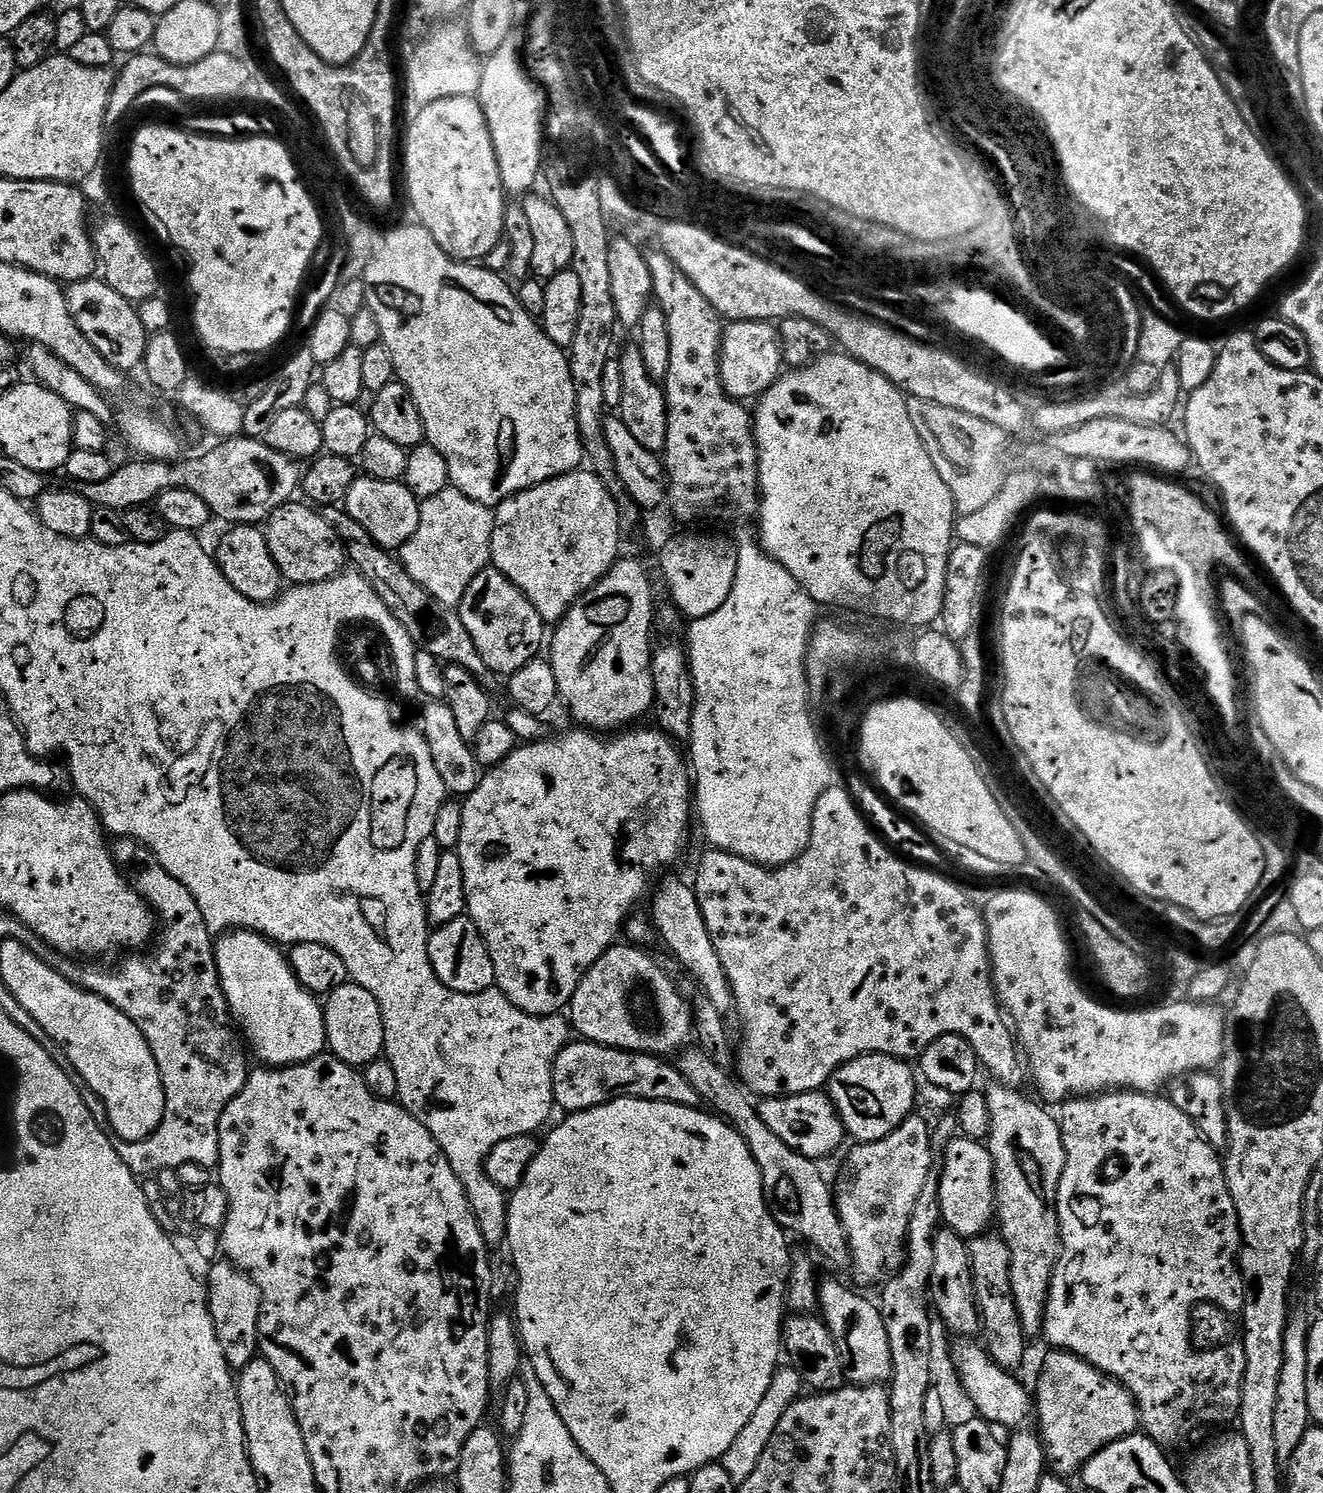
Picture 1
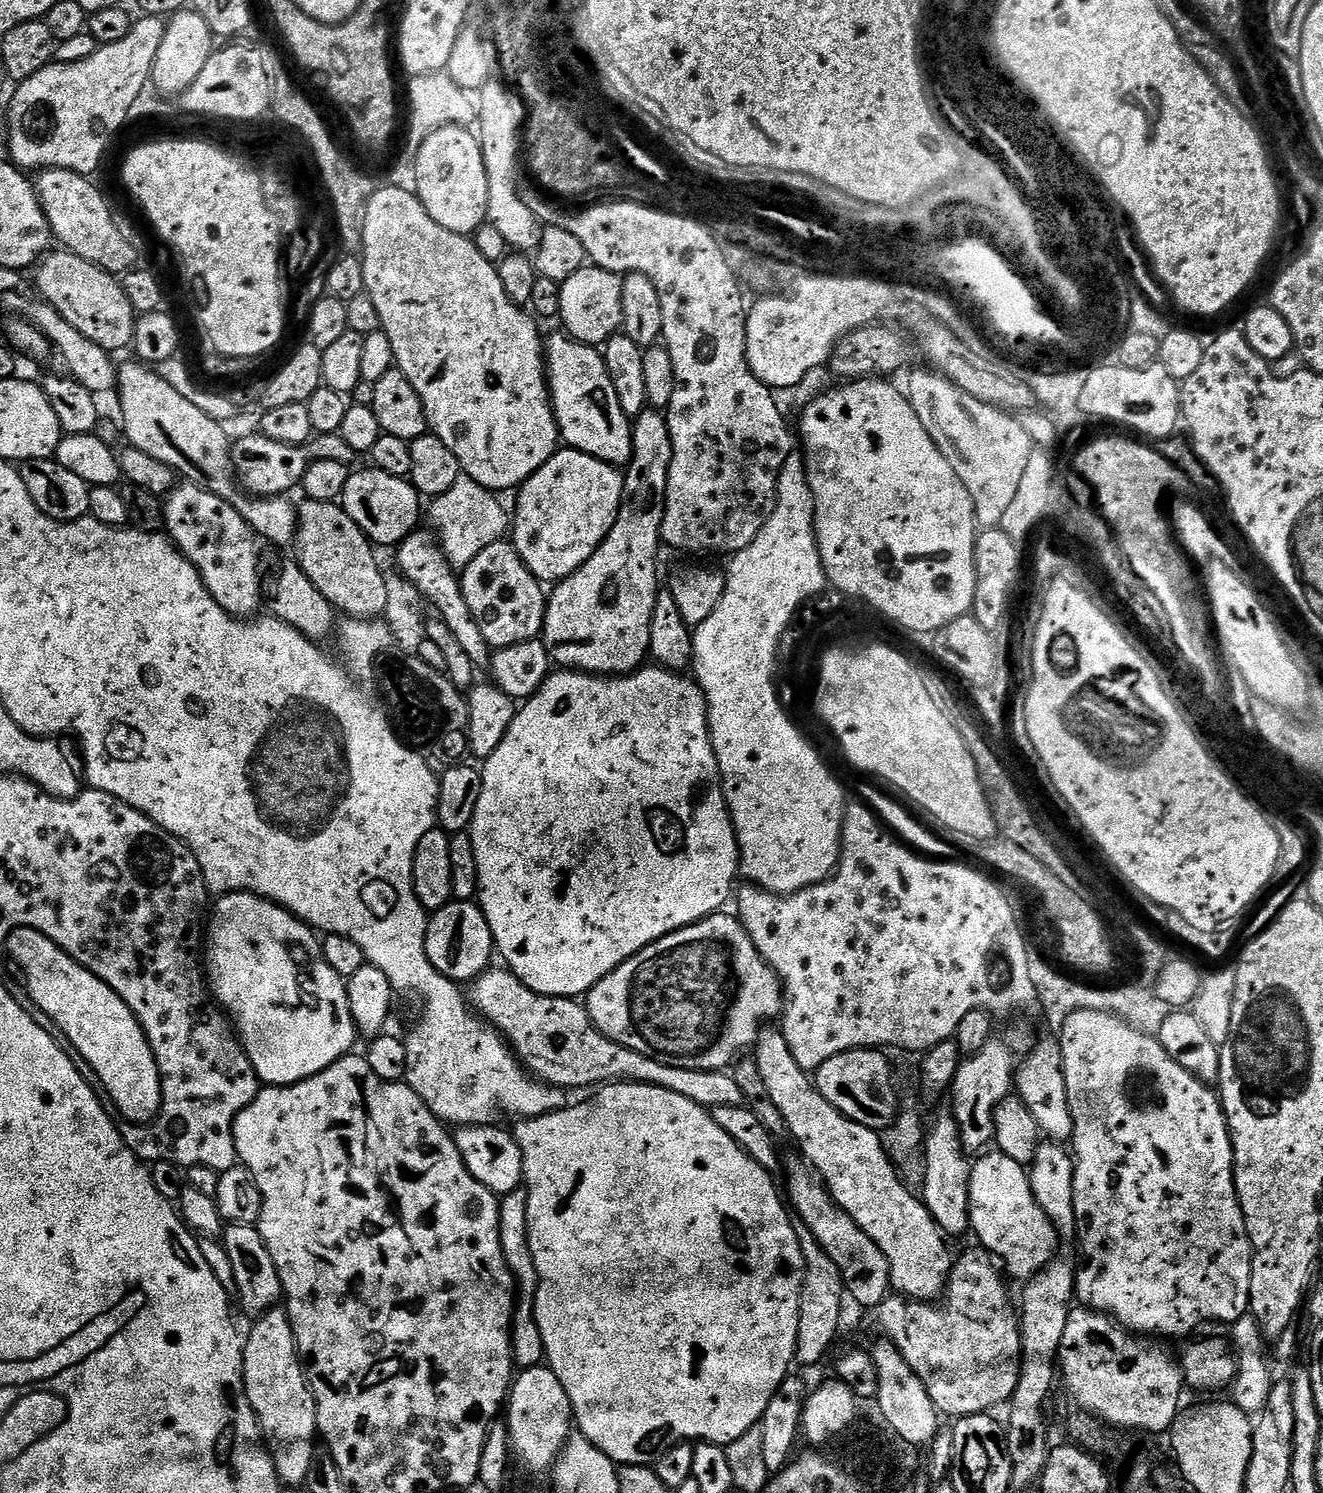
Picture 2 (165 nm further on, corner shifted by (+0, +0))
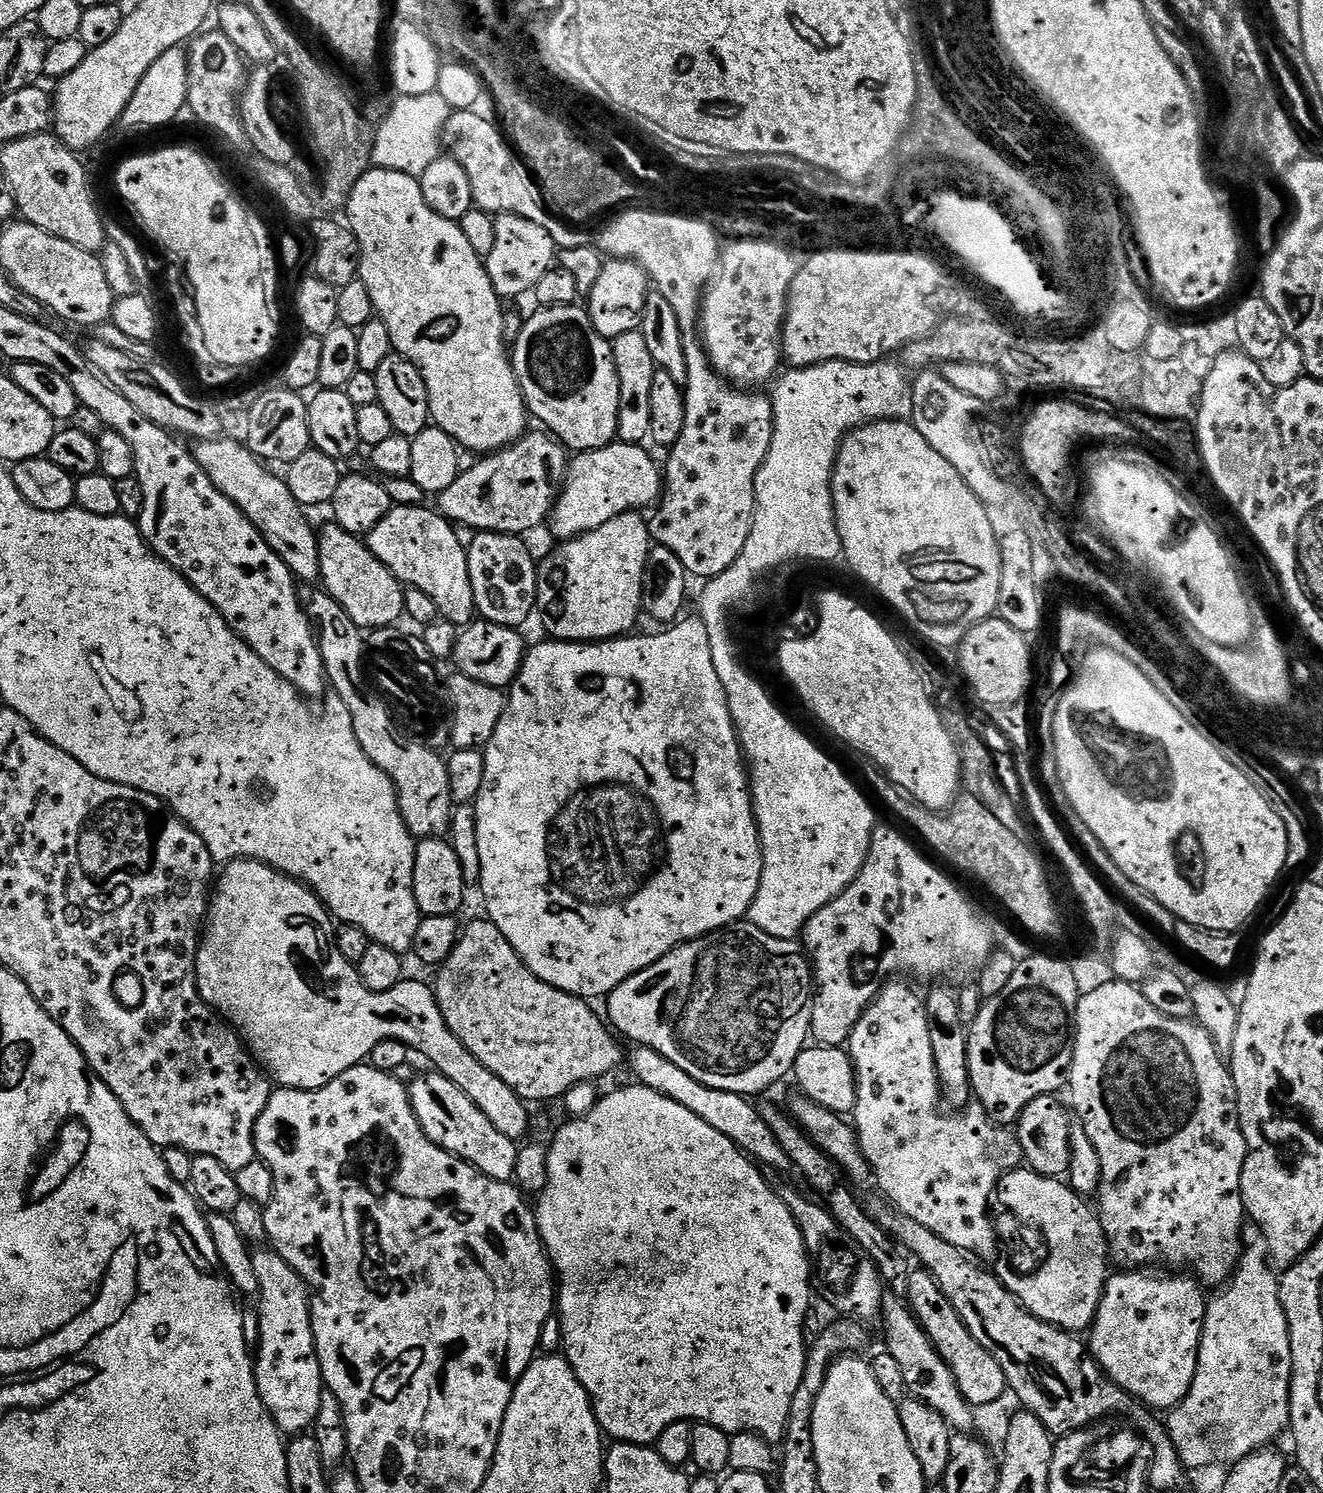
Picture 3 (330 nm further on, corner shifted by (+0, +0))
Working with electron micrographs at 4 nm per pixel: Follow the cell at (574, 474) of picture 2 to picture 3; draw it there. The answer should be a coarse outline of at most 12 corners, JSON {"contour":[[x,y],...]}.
{"contour":[[613,442],[569,463],[550,517],[557,541],[651,509],[662,468]]}

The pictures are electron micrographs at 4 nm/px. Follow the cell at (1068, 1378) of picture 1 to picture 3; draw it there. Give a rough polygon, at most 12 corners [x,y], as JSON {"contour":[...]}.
{"contour":[[1109,1275],[1086,1347],[1129,1397],[1194,1382],[1209,1297],[1191,1275]]}

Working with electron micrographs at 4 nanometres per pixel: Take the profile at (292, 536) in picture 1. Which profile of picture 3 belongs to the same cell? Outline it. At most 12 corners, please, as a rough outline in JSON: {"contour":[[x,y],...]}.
{"contour":[[318,532],[324,591],[360,629],[404,616],[405,585],[361,537]]}

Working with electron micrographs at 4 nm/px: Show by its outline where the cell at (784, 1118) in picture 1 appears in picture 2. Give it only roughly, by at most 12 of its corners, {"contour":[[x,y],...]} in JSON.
{"contour":[[489,967],[466,1000],[535,1079],[658,1085],[744,1104],[725,1071],[648,1059],[571,997]]}

